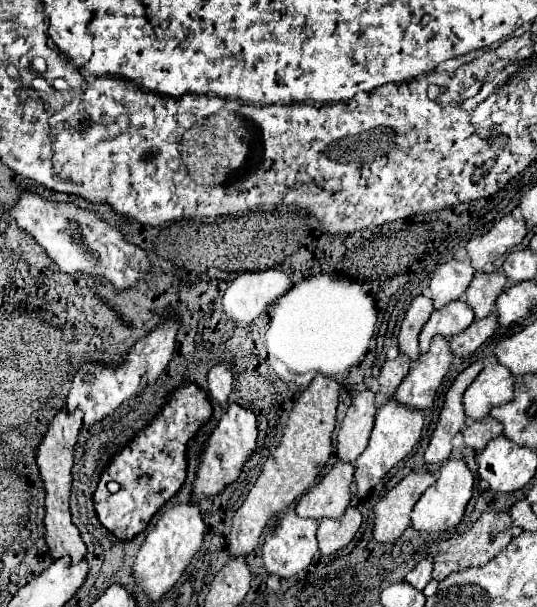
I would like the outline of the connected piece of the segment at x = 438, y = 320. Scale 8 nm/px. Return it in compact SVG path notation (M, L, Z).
M456 301L440 311L434 311L428 323L420 331L420 355L426 355L424 351L430 347L432 337L440 335L444 339L450 339L452 335L458 335L464 329L468 329L472 321L474 321L474 311L464 301Z

